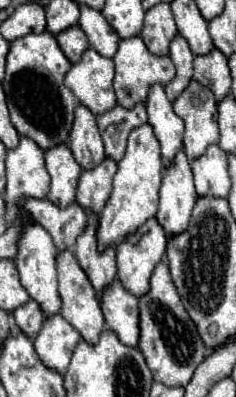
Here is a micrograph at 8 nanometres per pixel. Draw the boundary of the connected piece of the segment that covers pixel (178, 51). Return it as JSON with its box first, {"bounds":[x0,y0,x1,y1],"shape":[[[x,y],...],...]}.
{"bounds":[166,36,194,102],"shape":[[[176,36],[170,44],[170,58],[176,66],[176,78],[166,84],[166,96],[170,98],[170,102],[174,102],[178,98],[178,94],[182,94],[182,90],[190,84],[192,80],[192,62],[194,62],[194,54],[188,46],[188,42],[182,36]]]}

